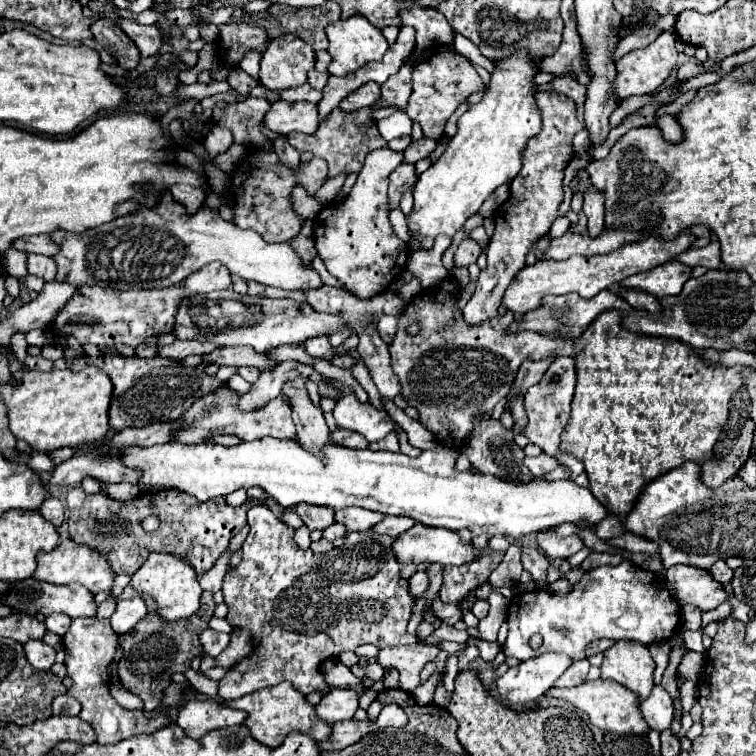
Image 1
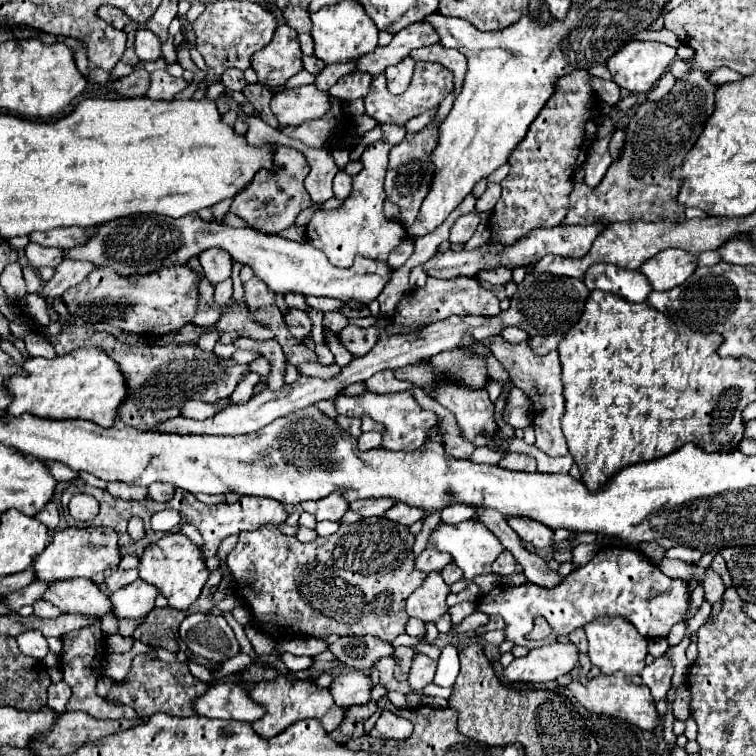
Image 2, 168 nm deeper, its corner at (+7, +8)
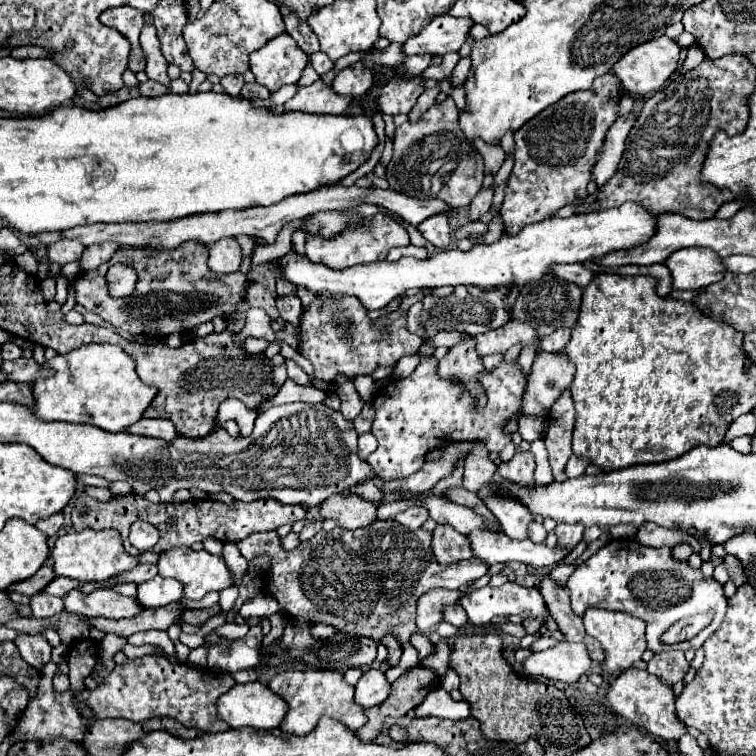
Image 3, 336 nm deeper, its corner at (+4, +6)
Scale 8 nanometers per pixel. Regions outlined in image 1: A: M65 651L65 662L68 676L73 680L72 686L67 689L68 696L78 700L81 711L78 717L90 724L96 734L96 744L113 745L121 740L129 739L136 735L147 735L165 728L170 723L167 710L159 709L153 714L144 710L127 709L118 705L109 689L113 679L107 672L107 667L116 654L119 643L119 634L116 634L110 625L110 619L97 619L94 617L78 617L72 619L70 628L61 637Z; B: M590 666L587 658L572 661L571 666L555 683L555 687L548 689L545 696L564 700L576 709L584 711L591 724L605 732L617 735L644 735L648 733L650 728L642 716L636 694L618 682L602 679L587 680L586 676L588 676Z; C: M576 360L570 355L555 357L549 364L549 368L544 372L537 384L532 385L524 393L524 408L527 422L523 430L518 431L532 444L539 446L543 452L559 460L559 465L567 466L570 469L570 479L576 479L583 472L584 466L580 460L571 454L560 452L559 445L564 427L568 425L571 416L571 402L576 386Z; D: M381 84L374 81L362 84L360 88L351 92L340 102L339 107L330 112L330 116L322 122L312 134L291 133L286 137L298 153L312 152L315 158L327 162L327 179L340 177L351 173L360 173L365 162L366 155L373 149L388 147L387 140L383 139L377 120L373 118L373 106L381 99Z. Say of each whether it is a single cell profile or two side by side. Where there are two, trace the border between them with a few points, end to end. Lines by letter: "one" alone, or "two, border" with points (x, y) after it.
A: one
B: two, border (586, 680), (569, 687), (555, 687)
C: one
D: two, border (339, 107), (347, 112), (357, 110), (360, 107), (372, 107)

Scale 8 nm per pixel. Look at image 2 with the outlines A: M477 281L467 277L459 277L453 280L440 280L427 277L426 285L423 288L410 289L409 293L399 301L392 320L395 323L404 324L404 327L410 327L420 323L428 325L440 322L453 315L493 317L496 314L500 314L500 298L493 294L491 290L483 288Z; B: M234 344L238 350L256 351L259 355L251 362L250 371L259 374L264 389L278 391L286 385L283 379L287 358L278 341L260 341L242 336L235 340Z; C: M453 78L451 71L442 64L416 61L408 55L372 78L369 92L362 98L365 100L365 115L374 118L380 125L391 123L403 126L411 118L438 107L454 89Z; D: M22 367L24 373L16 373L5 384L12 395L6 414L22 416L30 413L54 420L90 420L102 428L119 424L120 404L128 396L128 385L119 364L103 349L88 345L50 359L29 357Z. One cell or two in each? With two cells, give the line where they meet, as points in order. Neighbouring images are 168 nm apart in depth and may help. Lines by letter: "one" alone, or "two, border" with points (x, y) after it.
A: one
B: two, border (259, 356), (269, 364), (269, 371), (267, 373), (268, 388)
C: two, border (416, 61), (410, 82), (401, 93), (394, 94), (386, 87), (384, 73)
D: one

